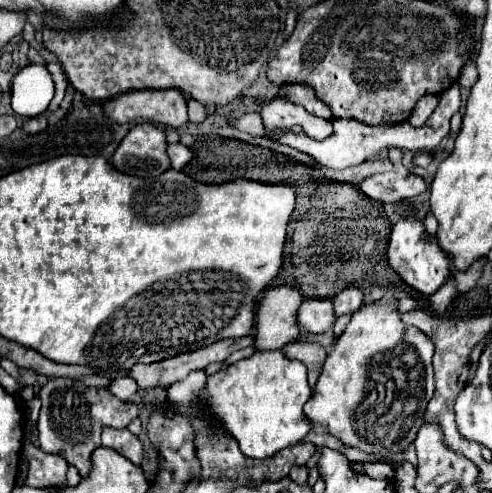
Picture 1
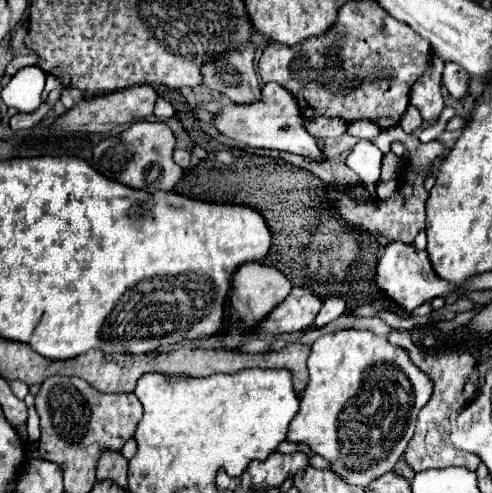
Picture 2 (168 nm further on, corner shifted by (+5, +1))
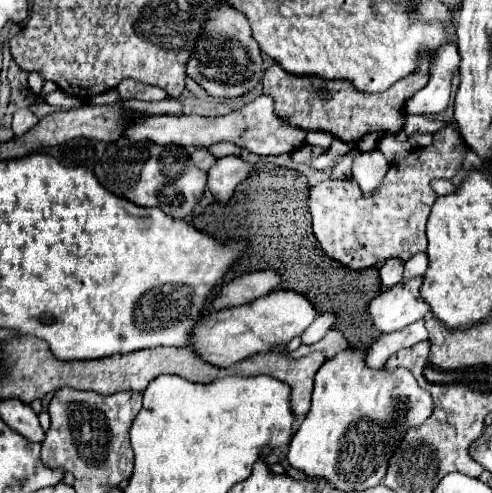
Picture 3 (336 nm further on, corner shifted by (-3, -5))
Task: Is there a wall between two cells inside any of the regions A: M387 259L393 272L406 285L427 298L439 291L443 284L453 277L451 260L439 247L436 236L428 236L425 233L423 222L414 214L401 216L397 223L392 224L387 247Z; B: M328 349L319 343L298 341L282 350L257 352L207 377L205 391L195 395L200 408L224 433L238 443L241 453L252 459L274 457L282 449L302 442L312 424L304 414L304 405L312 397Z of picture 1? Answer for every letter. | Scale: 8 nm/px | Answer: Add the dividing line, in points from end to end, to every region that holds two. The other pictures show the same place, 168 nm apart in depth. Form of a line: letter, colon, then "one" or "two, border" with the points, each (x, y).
A: one
B: two, border (282, 350), (284, 356), (299, 360), (304, 365), (309, 384)

